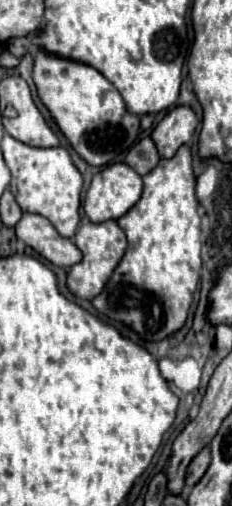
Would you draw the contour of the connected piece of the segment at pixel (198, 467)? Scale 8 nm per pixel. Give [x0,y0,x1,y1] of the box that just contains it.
[185,446,211,486]

